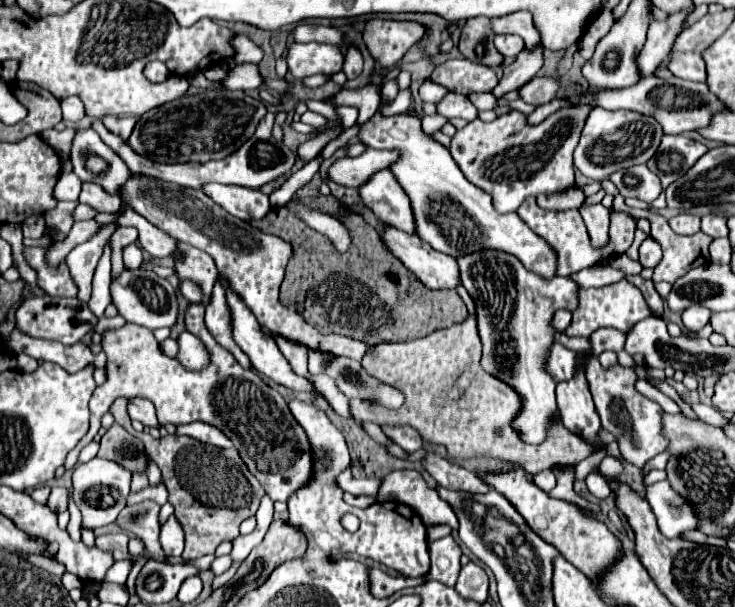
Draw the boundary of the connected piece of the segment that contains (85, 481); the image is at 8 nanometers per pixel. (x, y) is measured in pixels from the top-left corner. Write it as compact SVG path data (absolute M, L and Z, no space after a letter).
M94 458L74 468L74 476L72 476L74 502L82 512L84 526L102 528L116 520L120 510L126 506L126 498L130 494L130 476L132 476L130 470L124 470L124 466L120 466L118 462L104 460L104 458Z

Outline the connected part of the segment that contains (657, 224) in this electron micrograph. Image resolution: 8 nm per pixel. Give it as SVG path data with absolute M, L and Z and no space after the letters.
M617 194L614 197L612 209L626 212L631 216L636 216L636 218L646 218L646 220L650 222L650 226L652 226L650 236L662 246L662 252L664 252L660 264L654 268L654 276L652 276L654 282L670 282L670 284L674 284L674 282L676 282L678 278L682 278L688 270L692 270L692 268L696 268L696 266L702 266L702 264L706 264L706 262L710 260L710 256L708 256L708 246L710 246L712 238L710 238L708 234L698 232L698 234L692 234L692 236L678 236L678 234L668 226L668 220L666 220L664 216L660 216L658 212L652 212L652 210L637 210L628 207L625 204L625 198L621 194Z

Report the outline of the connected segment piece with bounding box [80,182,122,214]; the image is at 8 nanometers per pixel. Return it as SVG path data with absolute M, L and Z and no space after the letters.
M84 182L82 184L82 194L80 198L90 198L90 204L94 208L98 208L100 212L116 212L120 208L120 196L114 196L114 194L108 194L102 186L96 186L96 184L90 184L90 182Z

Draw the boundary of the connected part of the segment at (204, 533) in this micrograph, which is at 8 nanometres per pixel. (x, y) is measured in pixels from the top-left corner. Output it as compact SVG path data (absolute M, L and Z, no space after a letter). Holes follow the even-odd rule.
M118 398L114 406L110 408L110 412L114 414L120 426L124 426L124 429L144 442L146 452L158 464L162 472L162 482L166 484L170 494L168 502L174 506L174 516L180 522L186 536L186 548L182 556L186 560L194 560L206 554L214 554L220 542L234 540L240 534L238 526L242 524L242 520L256 514L260 500L264 496L264 488L244 466L244 460L240 458L234 446L222 450L210 444L202 444L188 436L166 436L166 438L154 440L147 431L137 432L133 429L126 406L128 406L128 398ZM242 488L244 488L244 494L242 494ZM200 498L246 498L248 504L244 508L234 510L226 506L206 504Z

